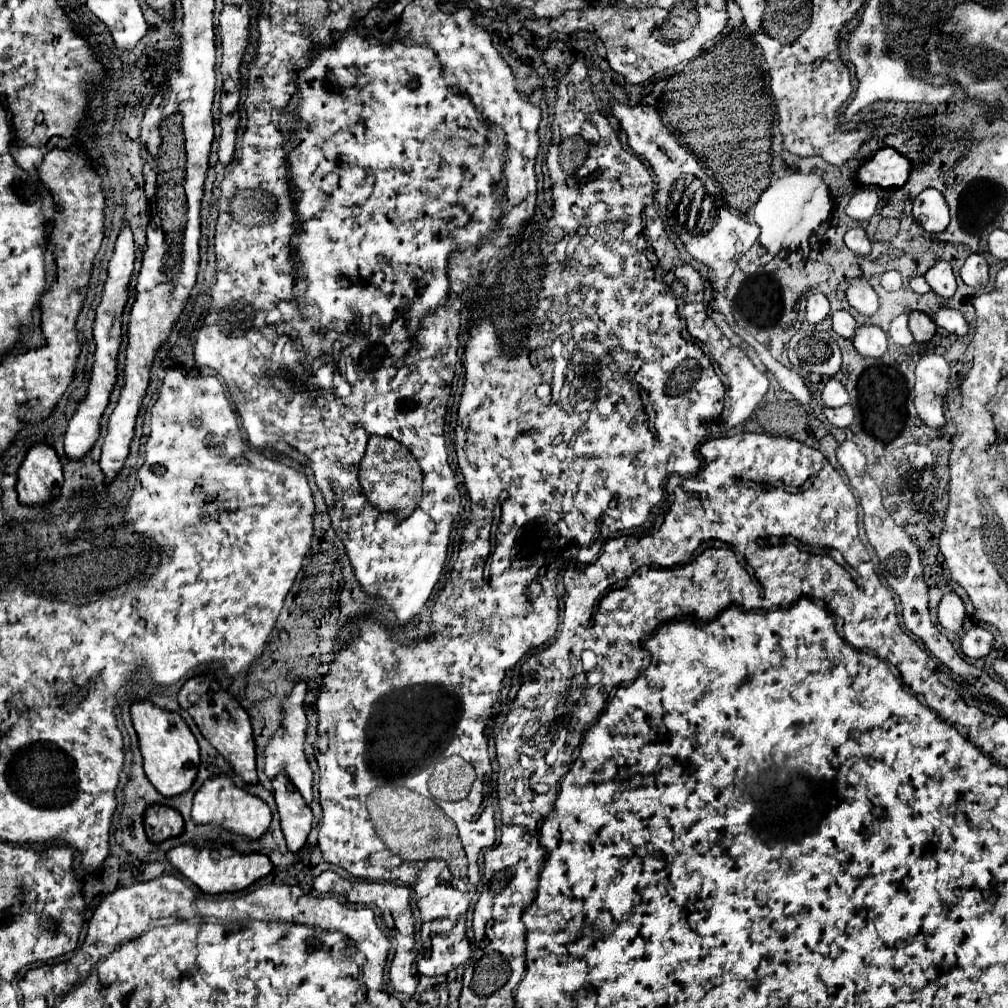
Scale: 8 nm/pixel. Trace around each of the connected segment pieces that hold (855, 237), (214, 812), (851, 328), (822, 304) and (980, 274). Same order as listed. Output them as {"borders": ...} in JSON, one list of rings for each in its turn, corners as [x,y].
{"borders":[[[[862,227],[850,229],[850,231],[846,233],[846,237],[844,237],[844,243],[846,243],[846,247],[848,247],[852,253],[856,253],[856,255],[862,255],[862,257],[870,255],[870,241],[868,241],[866,231],[864,231]]],[[[212,777],[208,779],[194,795],[194,807],[192,807],[192,819],[198,825],[214,825],[222,827],[226,831],[232,831],[236,835],[244,835],[250,841],[256,841],[264,835],[264,831],[270,827],[270,807],[260,801],[258,797],[238,789],[228,777]]],[[[834,311],[832,313],[832,329],[834,329],[836,335],[840,335],[844,339],[850,339],[850,337],[854,337],[856,321],[848,311]]],[[[812,293],[808,297],[808,303],[806,303],[806,319],[812,325],[818,325],[818,323],[822,323],[826,319],[828,313],[830,313],[828,299],[822,293]]],[[[974,253],[962,265],[962,281],[974,289],[982,289],[988,283],[988,263],[980,253]]]]}

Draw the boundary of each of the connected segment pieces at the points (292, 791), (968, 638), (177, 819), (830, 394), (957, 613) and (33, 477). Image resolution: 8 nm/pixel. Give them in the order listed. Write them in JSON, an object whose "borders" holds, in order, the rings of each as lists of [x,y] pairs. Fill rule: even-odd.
{"borders":[[[[278,775],[272,779],[274,797],[280,813],[280,827],[286,837],[288,849],[298,853],[312,829],[312,811],[296,791],[296,787],[286,779],[286,775]]],[[[974,625],[968,631],[964,631],[964,635],[960,637],[960,649],[962,649],[962,653],[966,657],[980,659],[980,657],[984,657],[984,655],[990,653],[992,641],[994,641],[992,633],[988,633],[980,625]]],[[[148,807],[144,813],[144,829],[150,843],[162,843],[184,833],[182,815],[170,807]]],[[[830,379],[824,385],[824,391],[822,391],[824,407],[840,407],[840,405],[846,405],[848,401],[850,401],[850,397],[848,397],[848,391],[844,389],[842,383],[838,383],[836,379]]],[[[946,593],[942,595],[940,599],[940,605],[938,605],[938,623],[956,633],[962,629],[964,625],[964,619],[966,619],[966,613],[964,613],[964,603],[962,599],[956,595],[956,593]]],[[[38,443],[28,449],[20,469],[16,493],[24,505],[42,505],[60,493],[62,485],[62,463],[56,451]]]]}

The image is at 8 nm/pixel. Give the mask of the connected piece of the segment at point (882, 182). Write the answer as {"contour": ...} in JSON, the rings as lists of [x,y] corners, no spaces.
{"contour":[[[884,147],[876,151],[868,161],[864,161],[854,177],[856,185],[876,185],[876,187],[902,187],[908,179],[910,163],[898,151]]]}

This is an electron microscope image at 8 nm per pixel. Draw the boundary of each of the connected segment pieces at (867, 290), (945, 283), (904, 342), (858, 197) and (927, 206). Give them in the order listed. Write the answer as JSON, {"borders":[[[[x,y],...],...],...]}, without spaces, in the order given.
{"borders":[[[[854,279],[846,291],[848,303],[862,315],[872,317],[878,311],[878,295],[866,279]]],[[[938,261],[932,269],[926,271],[924,275],[926,283],[932,287],[932,291],[944,299],[952,297],[956,291],[956,279],[952,273],[952,267],[948,261]]],[[[898,315],[898,317],[890,323],[888,337],[890,337],[892,343],[896,343],[896,345],[900,345],[900,347],[908,347],[908,345],[914,343],[912,333],[908,331],[908,315]]],[[[862,189],[850,199],[850,203],[846,207],[846,215],[850,219],[854,219],[854,221],[866,221],[866,219],[870,219],[874,215],[876,205],[878,205],[876,191]]],[[[924,189],[920,195],[916,195],[912,201],[912,215],[928,233],[944,231],[950,223],[948,205],[942,193],[936,189]]]]}

